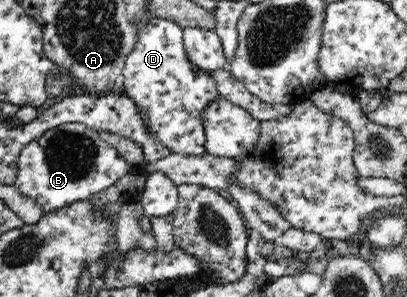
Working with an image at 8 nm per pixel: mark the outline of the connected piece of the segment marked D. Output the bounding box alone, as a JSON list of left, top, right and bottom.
[121,17,221,156]

